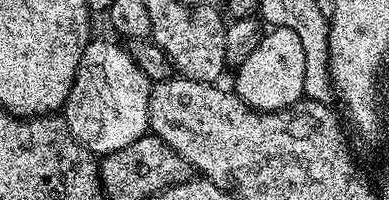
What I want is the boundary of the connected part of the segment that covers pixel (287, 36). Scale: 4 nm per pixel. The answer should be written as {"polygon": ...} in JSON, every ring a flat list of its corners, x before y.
{"polygon":[[272,27,258,42,252,55,236,69,234,91,248,106,257,110,283,110,302,99,305,58,297,32,291,28]]}

